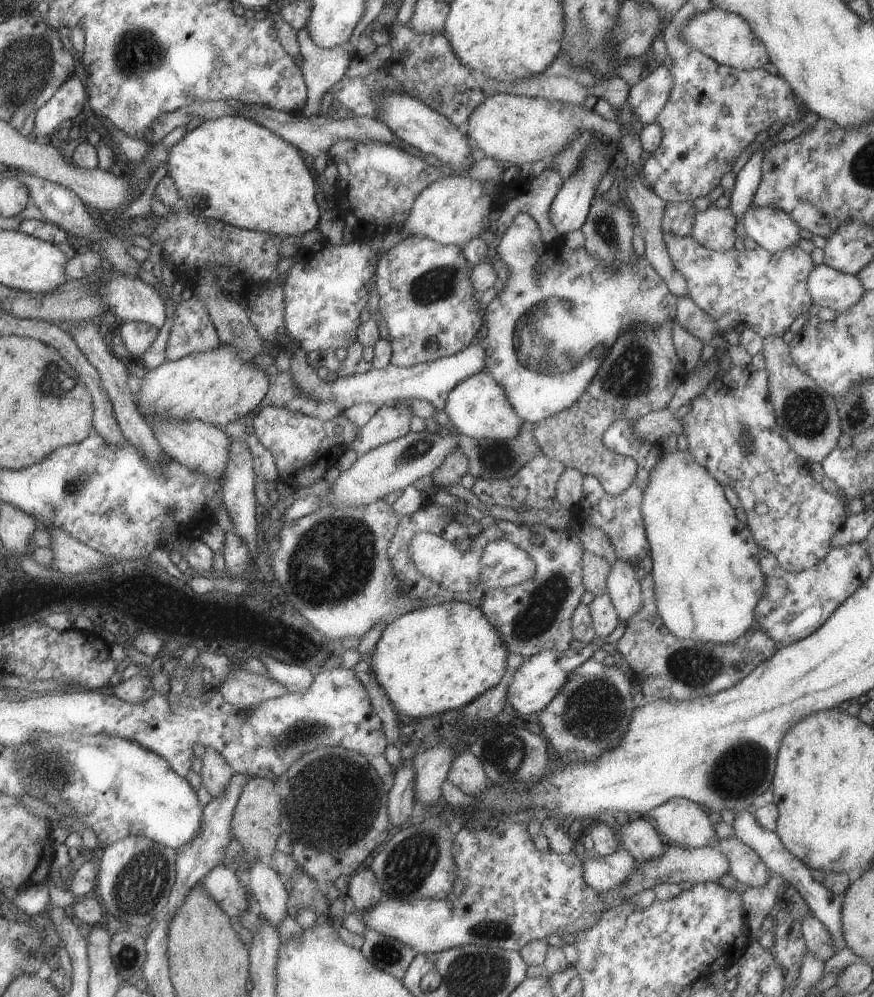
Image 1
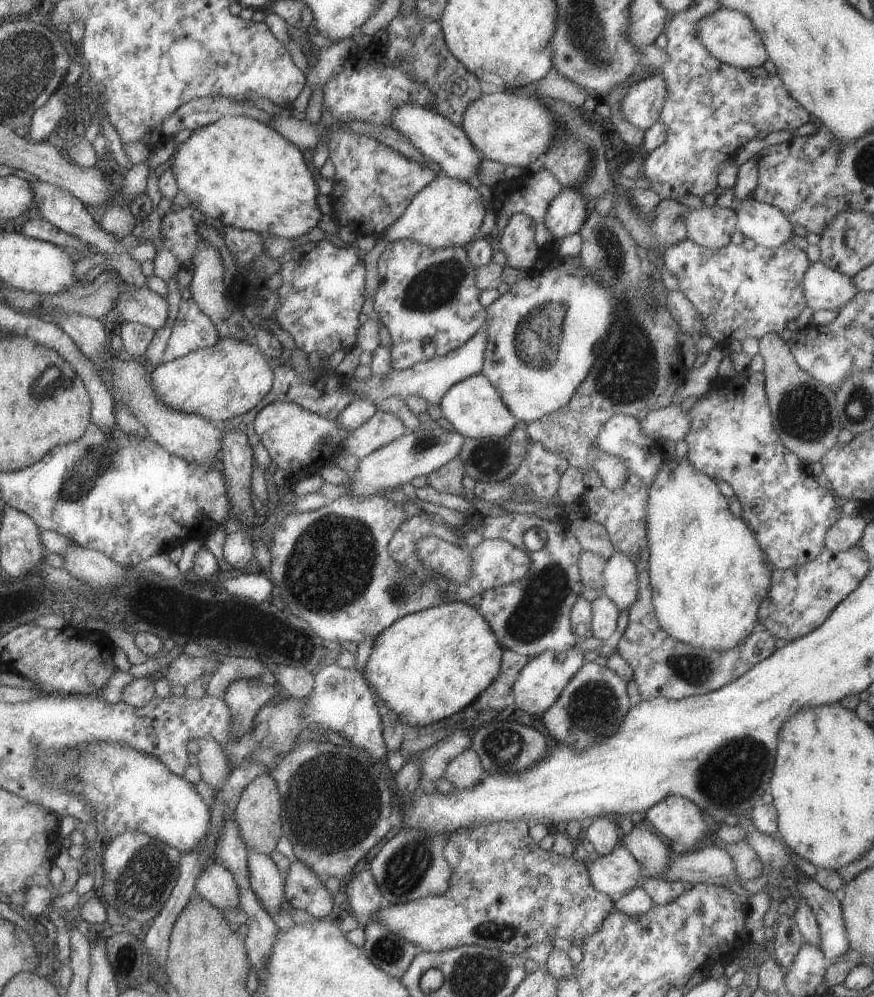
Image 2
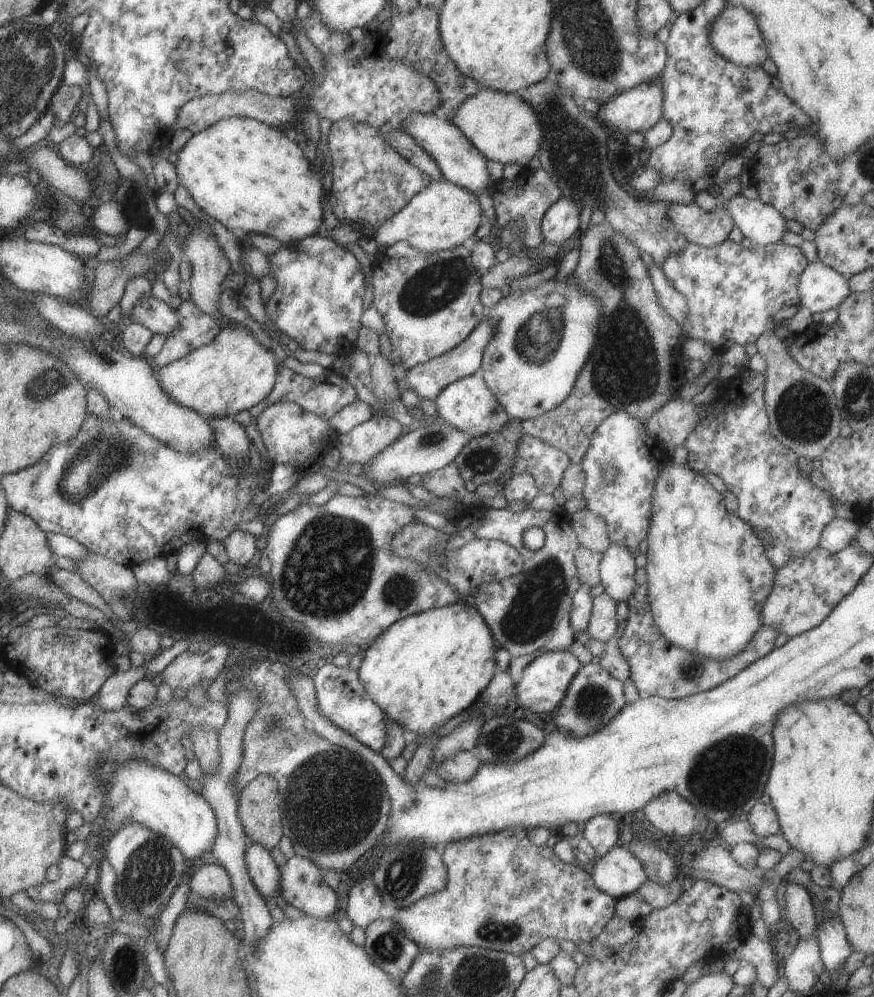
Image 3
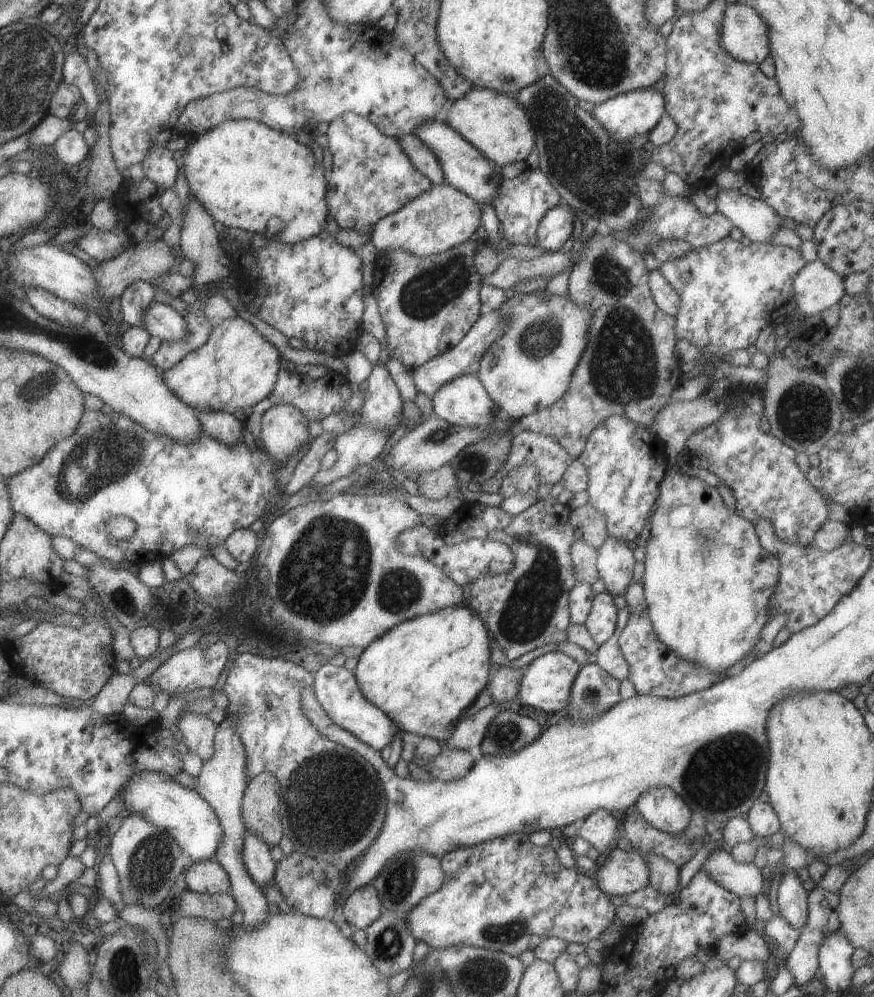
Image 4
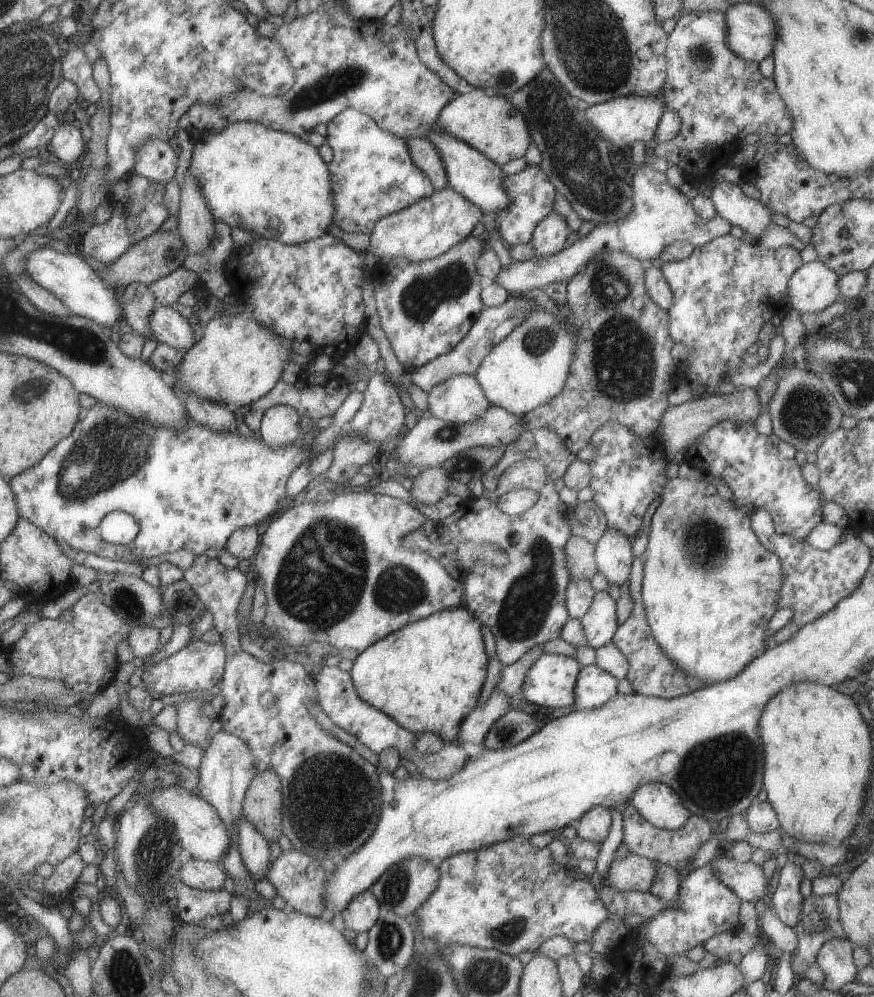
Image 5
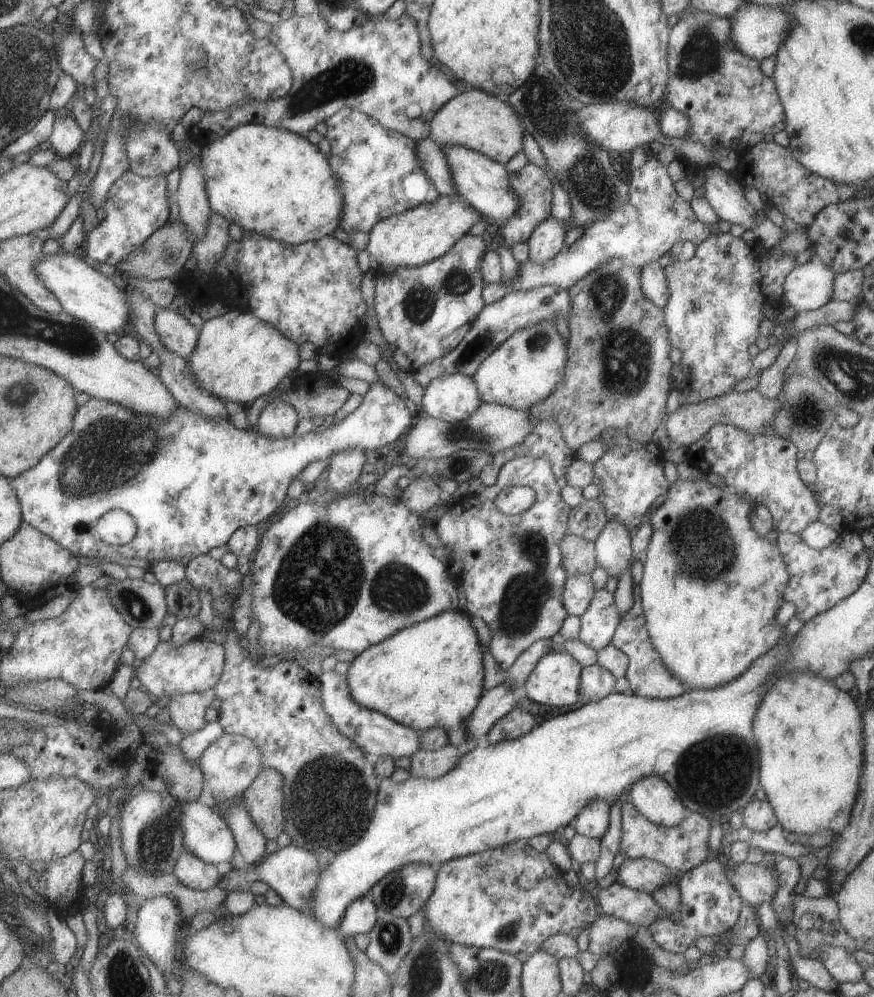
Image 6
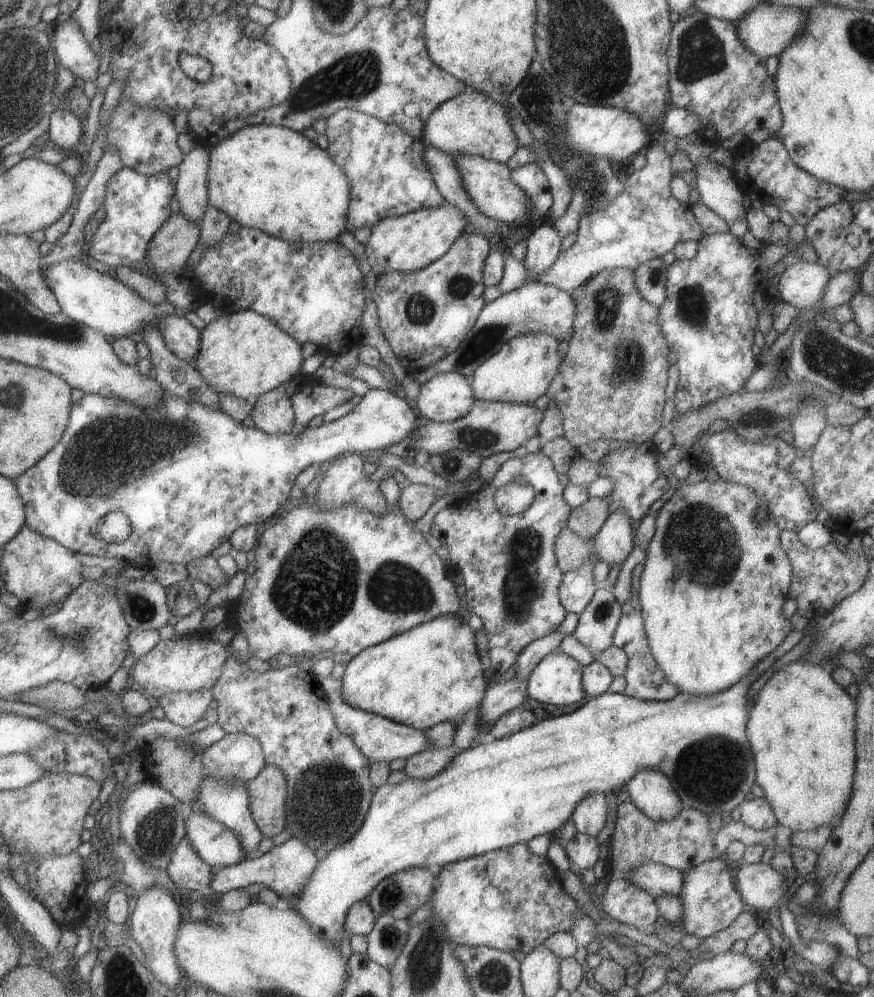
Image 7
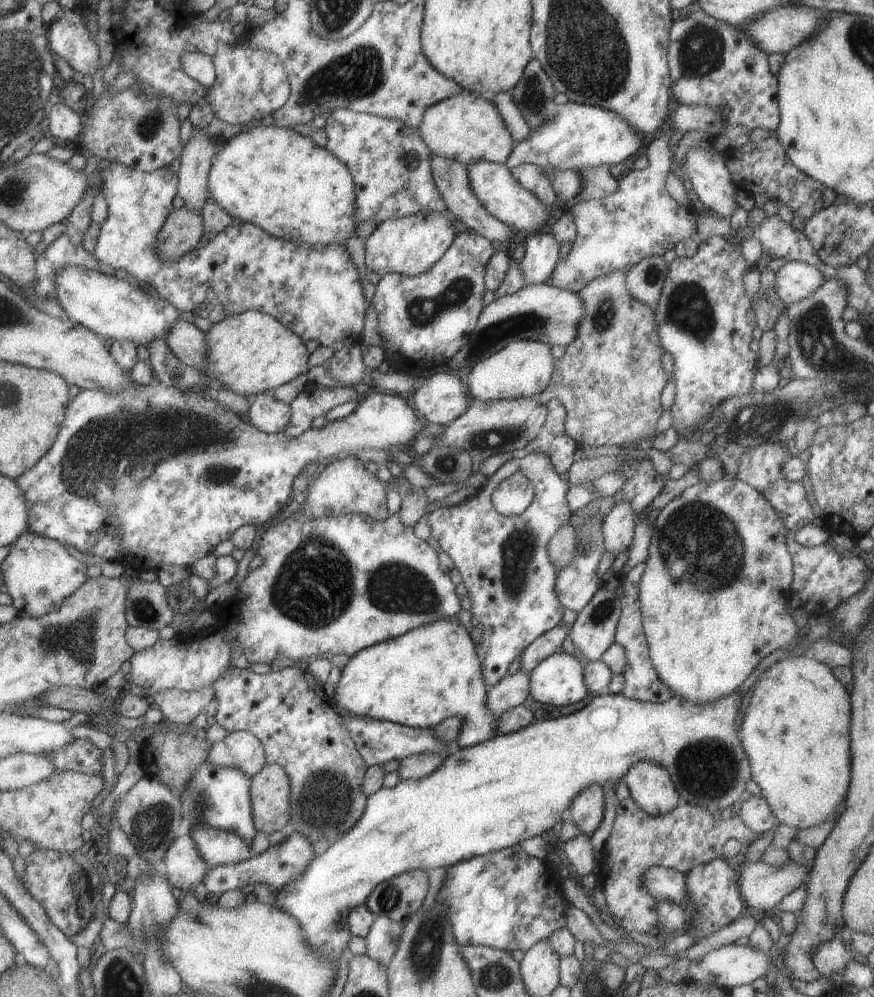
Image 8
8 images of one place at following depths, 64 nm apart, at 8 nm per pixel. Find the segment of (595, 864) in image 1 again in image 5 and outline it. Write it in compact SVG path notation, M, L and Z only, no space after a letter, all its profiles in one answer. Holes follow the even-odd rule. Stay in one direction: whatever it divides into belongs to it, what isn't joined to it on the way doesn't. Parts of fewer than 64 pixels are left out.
M628 853L623 858L615 857L612 864L610 864L609 872L606 872L605 880L607 886L616 888L616 890L626 891L651 891L654 878L656 878L656 862Z

